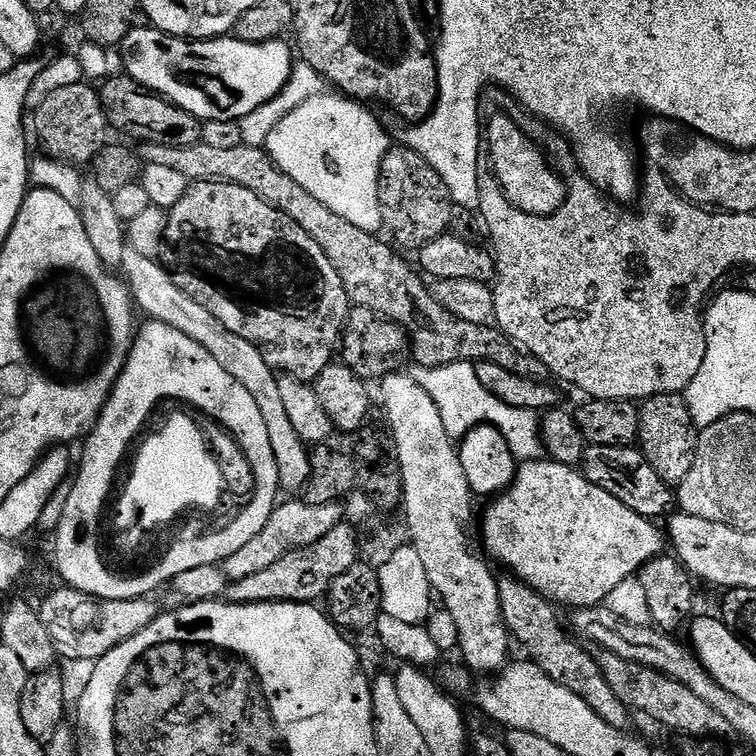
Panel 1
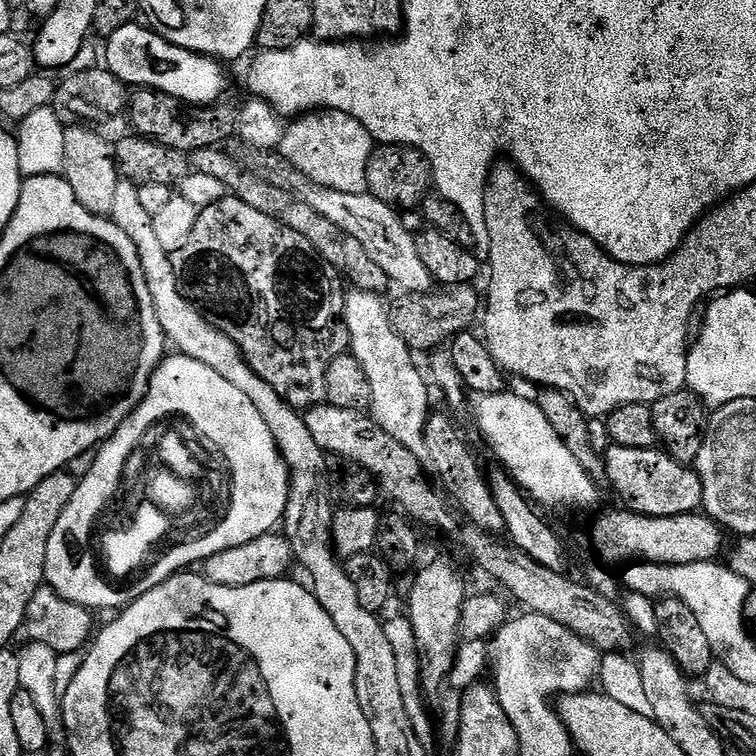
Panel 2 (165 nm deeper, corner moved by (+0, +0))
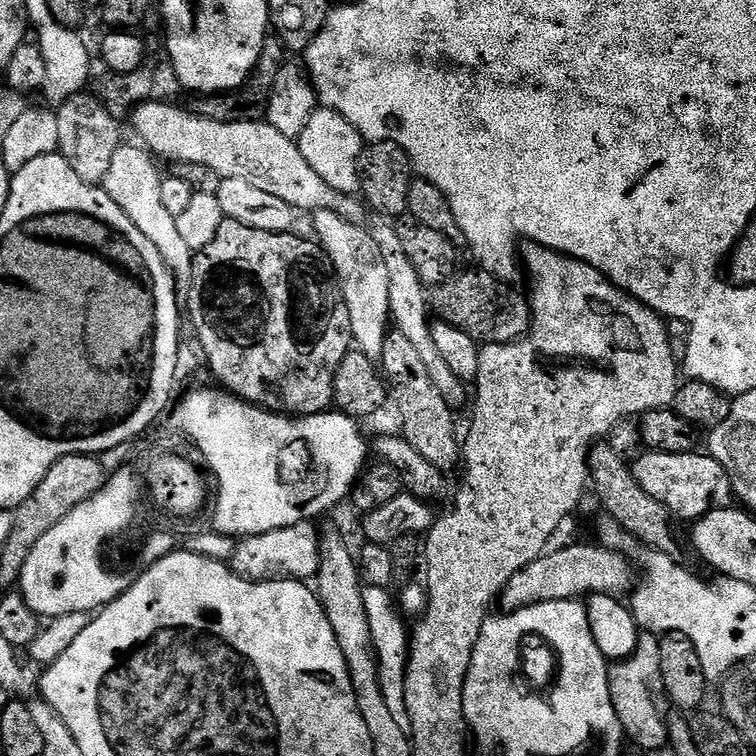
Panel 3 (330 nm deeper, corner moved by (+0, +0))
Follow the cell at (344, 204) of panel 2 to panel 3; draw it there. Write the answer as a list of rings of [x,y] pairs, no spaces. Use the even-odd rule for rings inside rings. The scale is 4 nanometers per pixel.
[[[156,103],[140,104],[130,116],[140,135],[139,143],[153,157],[175,163],[201,163],[216,170],[223,178],[243,178],[265,194],[282,198],[282,202],[301,213],[333,212],[352,224],[361,223],[360,215],[366,212],[365,205],[356,196],[347,196],[326,186],[326,182],[322,182],[322,178],[310,170],[310,162],[302,158],[299,143],[286,138],[286,134],[278,134],[278,130],[264,120],[239,120],[227,124],[205,120],[195,111],[183,112],[172,104]]]

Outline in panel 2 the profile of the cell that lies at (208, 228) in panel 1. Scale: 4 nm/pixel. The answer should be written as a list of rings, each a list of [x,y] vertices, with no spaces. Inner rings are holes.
[[[226,194],[218,202],[199,209],[190,242],[171,253],[171,258],[180,293],[238,346],[250,370],[262,382],[272,386],[297,410],[315,408],[327,401],[326,370],[330,370],[334,358],[345,355],[350,348],[348,328],[344,325],[346,284],[340,271],[324,263],[306,237],[270,218],[270,214],[261,214],[254,206],[246,206],[246,202]]]

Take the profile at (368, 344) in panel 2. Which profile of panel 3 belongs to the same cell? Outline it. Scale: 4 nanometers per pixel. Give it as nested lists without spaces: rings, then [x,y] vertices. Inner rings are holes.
[[[317,212],[311,217],[311,220],[313,226],[316,227],[316,233],[314,233],[315,239],[318,241],[320,247],[324,249],[324,255],[334,273],[335,279],[340,285],[341,292],[344,294],[344,301],[346,302],[346,306],[350,310],[350,326],[352,327],[352,338],[355,347],[359,349],[359,351],[365,352],[365,354],[369,356],[370,359],[379,361],[382,350],[384,349],[384,343],[386,342],[386,338],[388,337],[388,333],[390,331],[390,317],[392,314],[392,311],[390,310],[390,282],[388,281],[388,275],[386,274],[386,264],[382,258],[382,254],[378,250],[378,246],[374,242],[374,238],[370,234],[367,227],[361,226],[360,224],[352,224],[346,218],[342,218],[333,212]]]

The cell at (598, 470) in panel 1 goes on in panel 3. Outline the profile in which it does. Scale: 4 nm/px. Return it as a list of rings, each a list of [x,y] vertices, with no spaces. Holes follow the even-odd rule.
[[[697,450],[686,454],[666,454],[665,452],[641,451],[636,461],[631,461],[630,467],[638,486],[654,498],[654,502],[662,502],[677,521],[701,520],[719,508],[731,508],[734,504],[732,483],[722,470],[722,466],[710,454]]]

